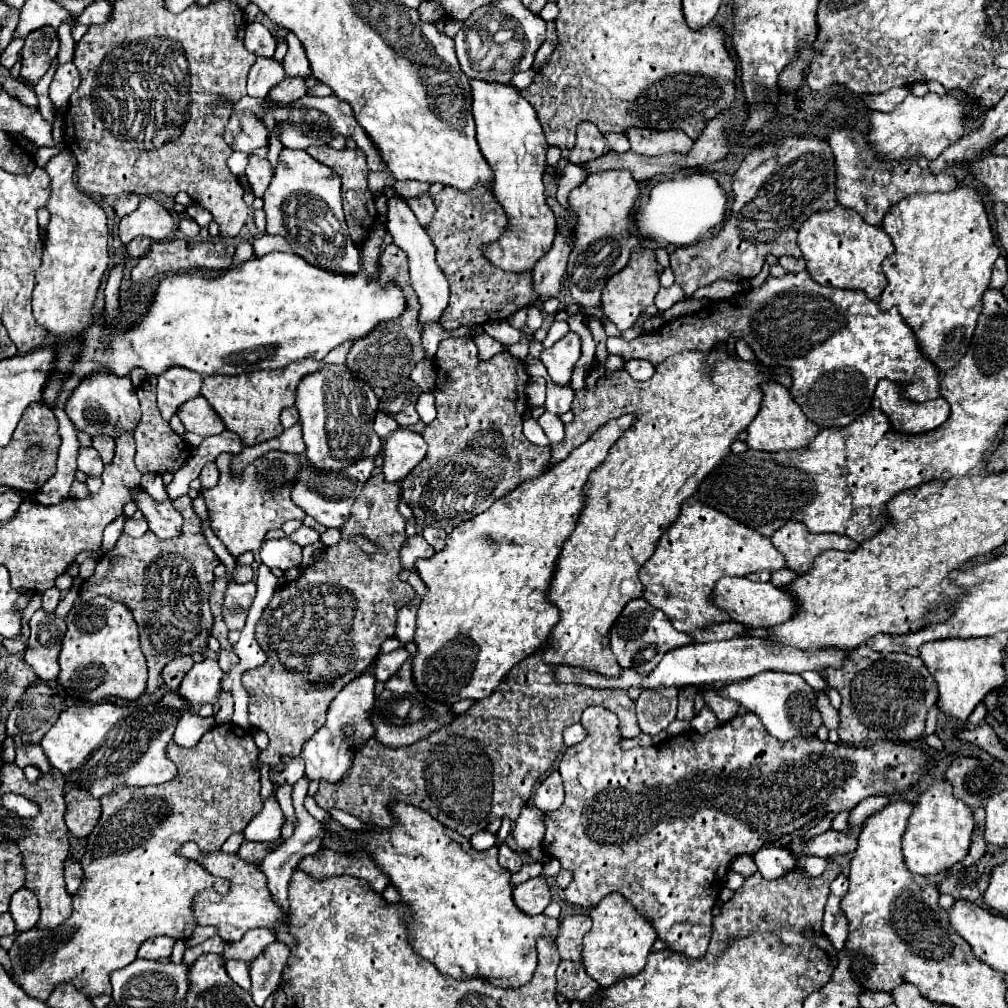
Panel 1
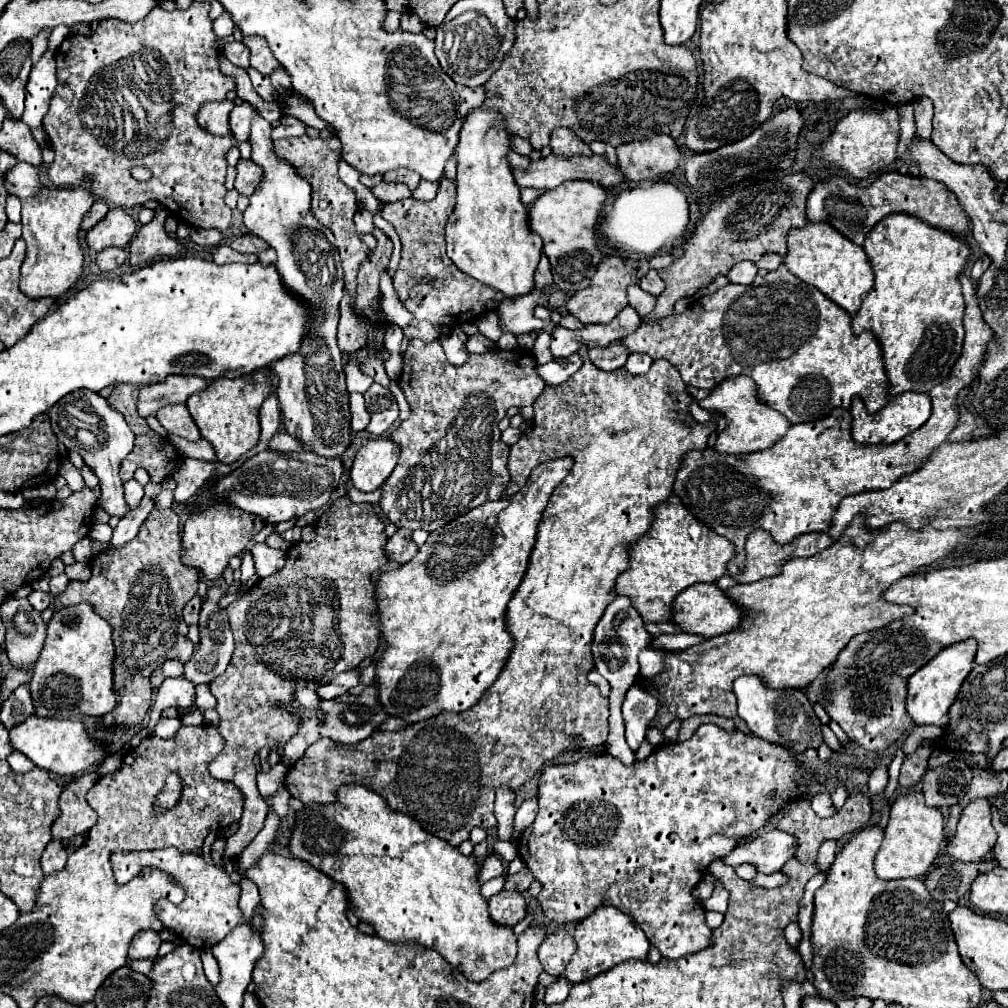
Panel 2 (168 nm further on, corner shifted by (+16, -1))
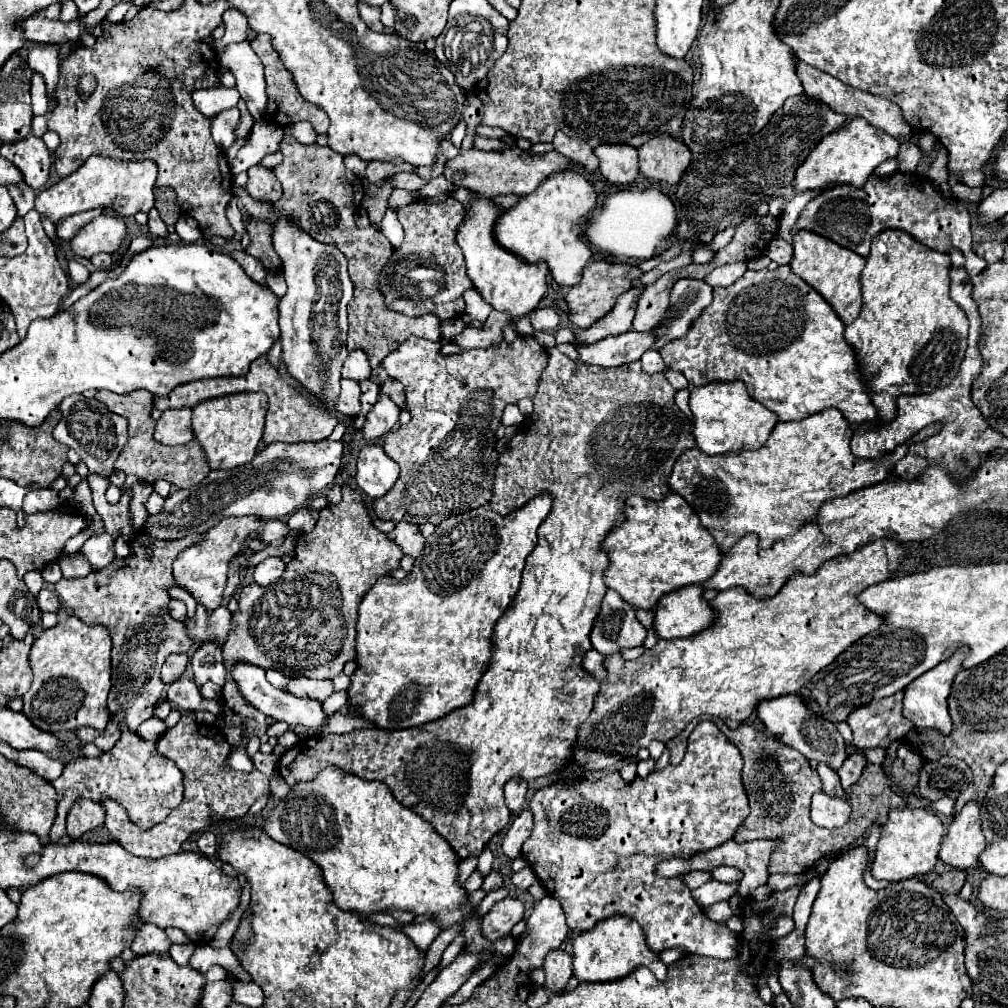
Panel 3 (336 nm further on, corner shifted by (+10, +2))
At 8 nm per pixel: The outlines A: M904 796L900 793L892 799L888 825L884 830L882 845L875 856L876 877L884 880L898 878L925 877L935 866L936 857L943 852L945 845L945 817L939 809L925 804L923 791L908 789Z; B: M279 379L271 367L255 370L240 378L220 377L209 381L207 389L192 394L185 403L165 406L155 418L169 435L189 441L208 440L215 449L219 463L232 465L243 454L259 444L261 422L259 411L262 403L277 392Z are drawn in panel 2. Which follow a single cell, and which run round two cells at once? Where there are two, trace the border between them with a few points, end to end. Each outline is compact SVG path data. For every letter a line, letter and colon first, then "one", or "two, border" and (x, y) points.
A: one
B: two, border (185, 403), (188, 413), (202, 437)

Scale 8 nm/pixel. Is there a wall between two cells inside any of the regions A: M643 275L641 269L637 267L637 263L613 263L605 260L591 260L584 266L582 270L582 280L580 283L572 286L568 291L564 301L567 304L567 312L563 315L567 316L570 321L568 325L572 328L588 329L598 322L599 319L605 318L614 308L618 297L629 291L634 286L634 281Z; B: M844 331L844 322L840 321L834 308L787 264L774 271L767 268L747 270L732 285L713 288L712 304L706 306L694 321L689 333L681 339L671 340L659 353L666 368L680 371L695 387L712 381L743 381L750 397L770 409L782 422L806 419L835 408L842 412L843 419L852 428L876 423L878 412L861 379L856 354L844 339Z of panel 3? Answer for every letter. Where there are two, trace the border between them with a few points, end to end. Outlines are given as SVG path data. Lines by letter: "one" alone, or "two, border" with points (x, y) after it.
A: one
B: one

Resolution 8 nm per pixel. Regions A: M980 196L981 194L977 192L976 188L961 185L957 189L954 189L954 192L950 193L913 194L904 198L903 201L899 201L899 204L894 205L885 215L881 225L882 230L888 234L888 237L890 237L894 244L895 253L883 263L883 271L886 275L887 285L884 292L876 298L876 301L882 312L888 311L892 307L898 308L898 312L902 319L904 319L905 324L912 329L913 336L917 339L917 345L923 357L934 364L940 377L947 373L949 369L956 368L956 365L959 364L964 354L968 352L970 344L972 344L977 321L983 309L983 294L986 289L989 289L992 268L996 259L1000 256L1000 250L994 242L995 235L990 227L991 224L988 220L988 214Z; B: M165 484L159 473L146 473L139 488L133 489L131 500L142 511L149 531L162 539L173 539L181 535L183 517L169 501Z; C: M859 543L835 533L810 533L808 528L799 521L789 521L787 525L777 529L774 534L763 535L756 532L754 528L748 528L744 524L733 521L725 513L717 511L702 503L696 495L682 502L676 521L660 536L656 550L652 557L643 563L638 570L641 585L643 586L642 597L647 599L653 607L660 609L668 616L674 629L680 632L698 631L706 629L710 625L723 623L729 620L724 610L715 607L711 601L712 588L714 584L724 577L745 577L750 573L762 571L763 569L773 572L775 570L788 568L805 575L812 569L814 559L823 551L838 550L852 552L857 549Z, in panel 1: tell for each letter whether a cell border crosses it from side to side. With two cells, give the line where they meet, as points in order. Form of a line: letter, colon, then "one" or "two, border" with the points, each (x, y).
A: one
B: two, border (139, 488), (156, 501), (168, 500)
C: two, border (768, 535), (769, 542), (782, 555), (786, 567)

